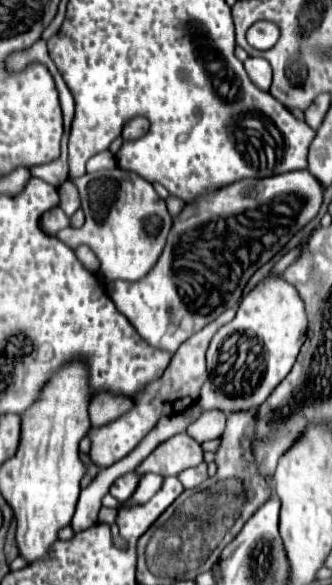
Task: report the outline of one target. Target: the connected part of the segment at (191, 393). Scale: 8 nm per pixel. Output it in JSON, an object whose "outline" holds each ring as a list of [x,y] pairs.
{"outline":[[[228,309],[224,311],[218,319],[214,319],[212,323],[208,323],[204,329],[200,329],[198,333],[194,333],[188,341],[184,341],[180,345],[180,349],[174,353],[168,369],[164,371],[162,379],[150,383],[142,393],[138,393],[138,397],[134,397],[134,403],[136,407],[132,411],[128,411],[126,415],[122,415],[118,421],[112,421],[104,427],[92,427],[88,431],[90,439],[92,439],[92,449],[90,449],[90,457],[96,465],[100,467],[110,467],[114,465],[116,461],[120,461],[122,457],[126,457],[144,437],[146,433],[158,423],[160,415],[162,413],[170,413],[170,415],[176,415],[184,409],[188,409],[190,405],[196,403],[198,399],[198,393],[200,393],[200,387],[206,379],[206,349],[212,341],[212,337],[216,335],[216,331],[228,323],[232,317],[234,317],[236,309]]]}

